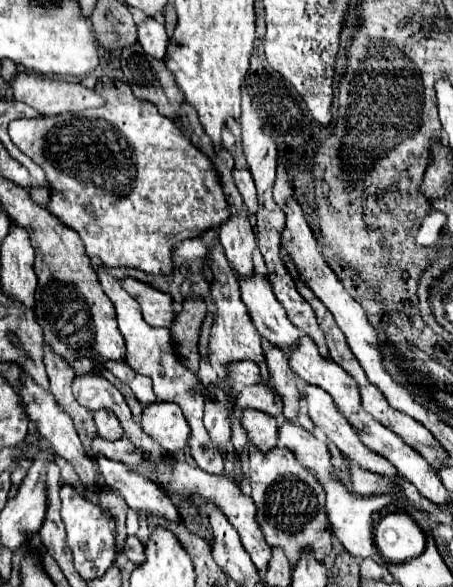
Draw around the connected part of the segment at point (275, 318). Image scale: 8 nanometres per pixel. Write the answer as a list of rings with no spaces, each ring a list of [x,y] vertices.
[[[253,275],[253,279],[241,279],[241,299],[249,309],[249,315],[261,333],[271,345],[279,349],[291,349],[299,343],[301,331],[293,327],[287,319],[283,305],[273,295],[271,287],[261,281],[261,275]]]

